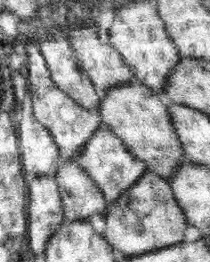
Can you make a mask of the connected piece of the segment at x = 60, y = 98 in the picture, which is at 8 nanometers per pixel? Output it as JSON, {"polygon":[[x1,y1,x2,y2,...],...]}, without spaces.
{"polygon":[[37,42,27,44,24,55,26,56,27,80,29,81,34,117,43,126,47,127,54,141,58,144,60,156,64,158,64,161,76,161,77,154,81,154,85,142,95,134,95,130,99,129,99,126,102,124,101,115,98,112,79,106,73,98,65,94,65,91,57,88,57,85,53,83,49,67,41,54,41,49,39,49]]}

